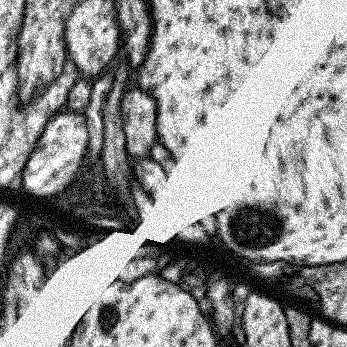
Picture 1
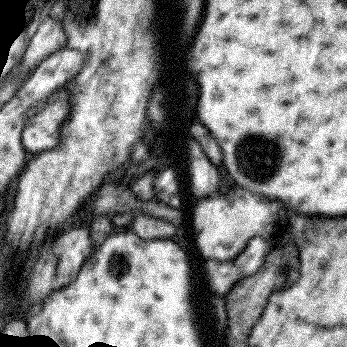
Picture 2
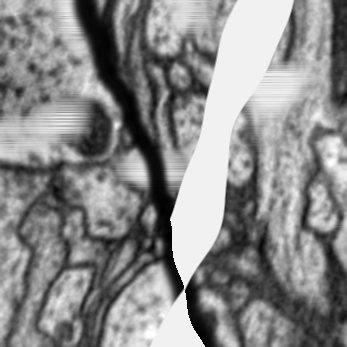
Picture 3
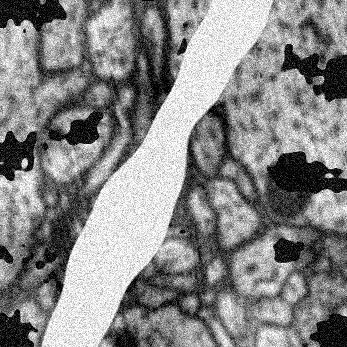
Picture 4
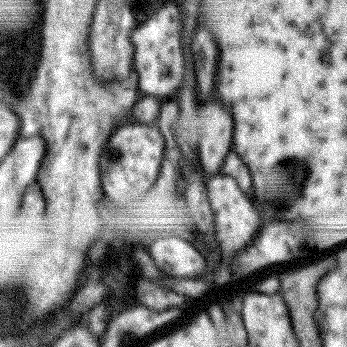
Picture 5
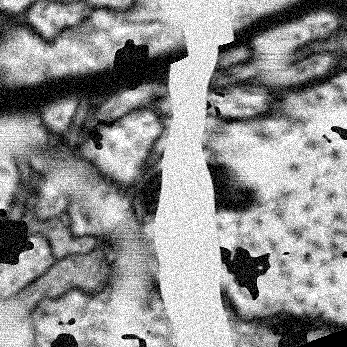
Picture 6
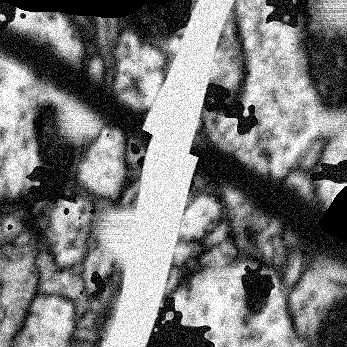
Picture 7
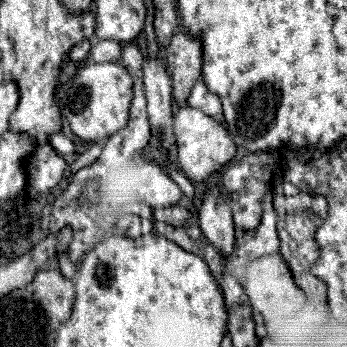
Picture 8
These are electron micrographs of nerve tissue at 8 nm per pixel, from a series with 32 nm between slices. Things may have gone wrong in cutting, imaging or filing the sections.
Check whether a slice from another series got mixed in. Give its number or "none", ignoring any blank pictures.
none

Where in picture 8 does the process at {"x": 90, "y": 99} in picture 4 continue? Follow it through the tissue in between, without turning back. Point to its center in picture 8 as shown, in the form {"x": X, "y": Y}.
{"x": 107, "y": 51}

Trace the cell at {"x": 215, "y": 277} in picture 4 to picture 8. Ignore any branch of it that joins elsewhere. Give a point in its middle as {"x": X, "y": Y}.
{"x": 203, "y": 145}

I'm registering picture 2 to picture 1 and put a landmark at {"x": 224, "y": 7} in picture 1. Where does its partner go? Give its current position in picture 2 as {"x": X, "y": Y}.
{"x": 307, "y": 16}

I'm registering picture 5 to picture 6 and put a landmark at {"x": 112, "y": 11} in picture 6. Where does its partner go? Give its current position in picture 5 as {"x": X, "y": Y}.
{"x": 44, "y": 163}

